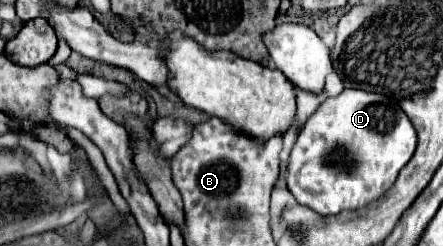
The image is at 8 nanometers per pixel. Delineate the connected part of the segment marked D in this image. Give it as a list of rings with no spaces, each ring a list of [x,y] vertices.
[[[346,88],[342,94],[326,98],[302,126],[288,160],[288,190],[294,194],[298,204],[322,216],[338,214],[342,210],[358,210],[392,188],[398,172],[408,164],[414,150],[416,130],[394,100],[382,94]]]

